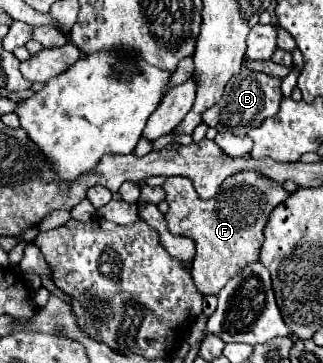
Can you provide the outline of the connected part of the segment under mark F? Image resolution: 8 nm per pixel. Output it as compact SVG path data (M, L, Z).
M255 171L231 175L227 181L223 181L219 193L209 201L201 201L191 181L187 181L185 177L167 177L161 187L167 195L165 201L169 203L169 211L165 215L169 231L187 235L197 245L197 257L193 261L191 275L195 287L203 295L217 295L219 289L243 265L249 265L251 261L259 259L263 227L267 223L267 217L273 211L273 207L277 207L281 201L289 197L283 185Z

